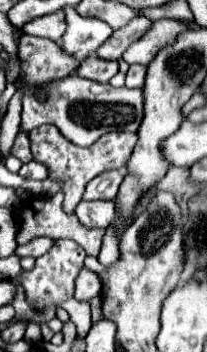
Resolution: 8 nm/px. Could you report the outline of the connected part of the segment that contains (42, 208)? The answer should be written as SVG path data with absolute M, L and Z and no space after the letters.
M58 191L56 195L52 197L30 197L26 201L22 201L22 205L18 207L16 211L16 217L18 217L18 233L16 233L16 243L28 243L30 239L34 237L62 237L62 239L72 239L76 241L80 247L84 247L84 251L88 255L98 255L100 249L90 249L90 245L100 245L102 239L92 239L90 237L90 229L86 229L76 215L66 215L62 211L62 199L64 199L64 193Z

